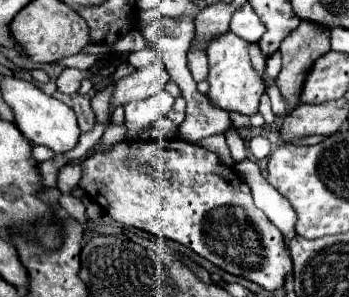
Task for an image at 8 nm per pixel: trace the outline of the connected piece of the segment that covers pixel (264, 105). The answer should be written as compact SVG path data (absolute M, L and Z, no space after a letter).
M266 93L260 98L258 112L266 119L266 123L274 123L274 117L276 117L276 115L272 113L270 99Z

